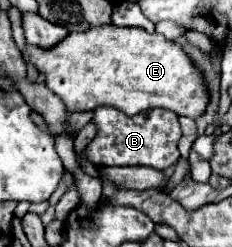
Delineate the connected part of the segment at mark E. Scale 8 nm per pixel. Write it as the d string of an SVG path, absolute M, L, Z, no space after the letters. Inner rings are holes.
M114 25L92 27L84 33L70 33L60 41L60 45L54 45L50 49L38 49L26 43L22 57L26 63L32 63L38 69L48 89L54 91L64 101L70 113L92 111L96 107L108 105L120 109L126 115L136 115L152 107L162 107L174 111L176 115L186 115L190 119L196 119L200 113L204 113L208 103L200 71L194 69L194 65L184 55L184 51L172 41L166 41L162 35L146 33L144 29L138 27L114 27Z

